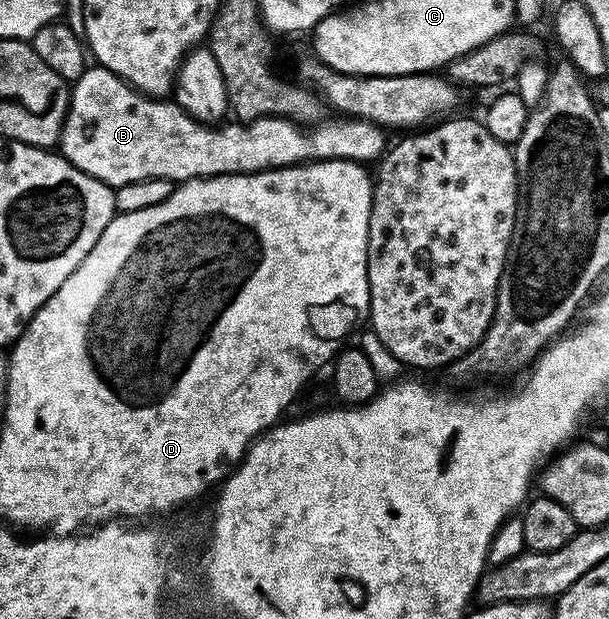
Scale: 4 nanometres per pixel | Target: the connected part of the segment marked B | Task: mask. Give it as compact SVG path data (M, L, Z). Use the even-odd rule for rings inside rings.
M100 66L86 67L85 73L79 77L72 85L69 94L69 113L65 116L65 125L61 131L61 138L59 141L60 155L65 159L70 160L72 164L79 170L83 170L91 178L101 180L108 184L110 188L117 189L127 182L139 182L147 178L167 178L174 182L184 182L192 180L199 176L248 176L251 172L267 172L270 168L291 168L295 164L304 164L306 162L316 162L318 160L355 160L358 162L373 162L380 161L381 157L387 151L387 143L385 144L386 129L379 124L375 124L369 120L358 118L337 118L339 120L322 119L316 126L302 127L302 125L292 121L286 120L283 116L264 116L258 120L241 123L230 122L222 123L220 126L210 126L207 124L198 124L193 117L186 114L176 102L170 102L165 98L154 98L147 96L143 92L138 92L137 89L131 87L125 80L120 80L111 70Z

